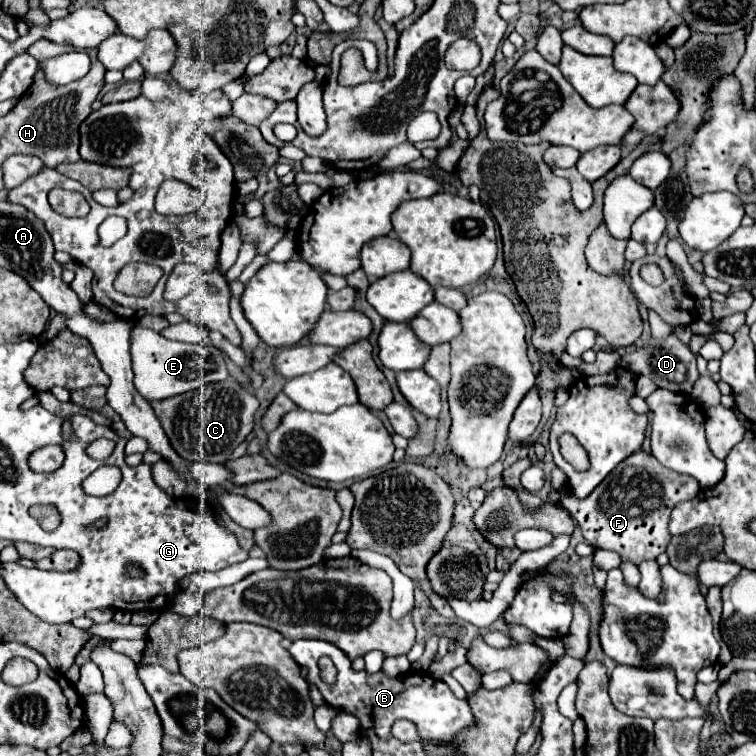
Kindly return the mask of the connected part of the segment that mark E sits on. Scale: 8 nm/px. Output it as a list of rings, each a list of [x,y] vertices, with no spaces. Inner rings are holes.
[[[136,324],[130,330],[130,356],[134,370],[134,386],[146,400],[164,400],[168,396],[196,390],[206,382],[222,382],[228,378],[226,362],[220,350],[206,348],[200,344],[168,340],[162,334]]]

